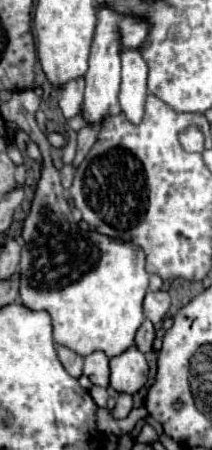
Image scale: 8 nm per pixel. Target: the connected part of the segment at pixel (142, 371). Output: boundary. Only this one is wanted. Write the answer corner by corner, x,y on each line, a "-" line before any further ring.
135,346
125,350
121,356
111,358
111,388
125,394
137,394
149,376
149,364
145,354
137,352

